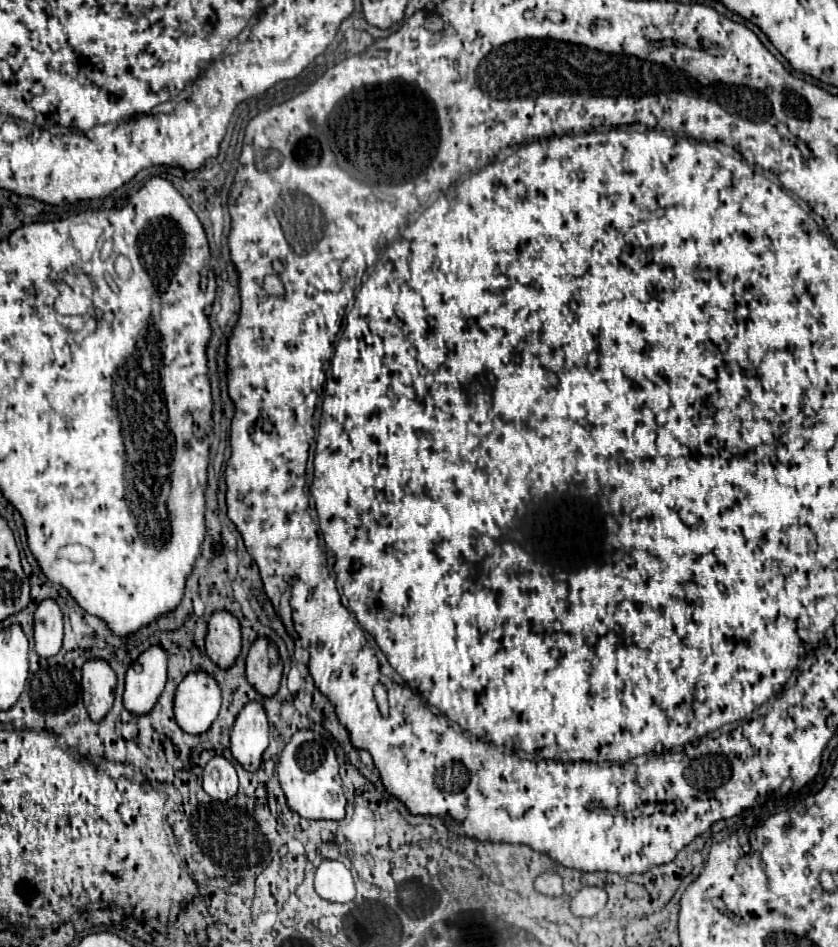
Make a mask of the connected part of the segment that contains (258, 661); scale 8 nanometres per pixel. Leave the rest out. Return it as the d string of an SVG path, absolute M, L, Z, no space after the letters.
M258 638L246 656L246 678L262 694L274 696L282 676L282 662L272 662L268 654L268 638Z

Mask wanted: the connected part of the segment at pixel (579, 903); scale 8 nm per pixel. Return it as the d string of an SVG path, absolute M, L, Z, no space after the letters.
M584 886L572 896L572 912L576 916L594 916L606 906L608 894L606 890L598 890L596 886Z

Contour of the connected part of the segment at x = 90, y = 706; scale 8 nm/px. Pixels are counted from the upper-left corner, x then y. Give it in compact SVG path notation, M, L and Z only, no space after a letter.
M90 658L82 666L82 694L84 704L94 722L100 722L112 708L116 688L116 674L102 658Z

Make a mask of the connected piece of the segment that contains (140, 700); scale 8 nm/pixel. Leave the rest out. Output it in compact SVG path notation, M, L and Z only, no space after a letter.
M162 644L144 650L126 672L124 706L134 714L146 714L156 704L166 684L168 654Z

